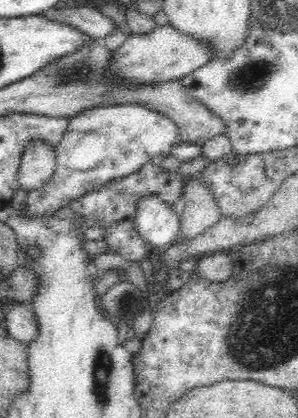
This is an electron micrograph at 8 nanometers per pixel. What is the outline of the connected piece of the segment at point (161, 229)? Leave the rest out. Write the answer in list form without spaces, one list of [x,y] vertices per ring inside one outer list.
[[[148,195],[141,198],[135,210],[133,223],[136,232],[150,245],[173,245],[180,238],[180,218],[168,203]]]

